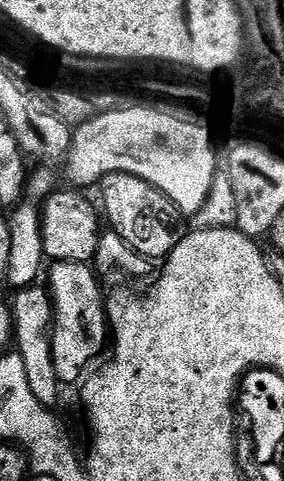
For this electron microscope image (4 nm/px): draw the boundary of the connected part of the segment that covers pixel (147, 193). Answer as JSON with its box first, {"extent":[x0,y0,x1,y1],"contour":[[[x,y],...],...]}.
{"extent":[98,173,185,261],"contour":[[[110,173],[100,180],[98,192],[102,204],[102,215],[107,226],[122,237],[129,247],[149,261],[167,260],[168,255],[175,249],[185,234],[180,210],[169,201],[154,185],[142,181],[142,177],[134,177],[130,173]]]}

